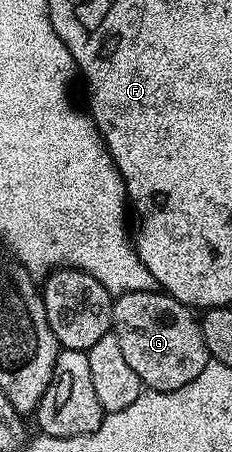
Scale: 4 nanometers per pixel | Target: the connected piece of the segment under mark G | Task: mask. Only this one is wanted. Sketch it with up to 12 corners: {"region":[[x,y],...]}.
{"region":[[157,289],[114,298],[112,332],[148,390],[211,361],[195,311]]}

